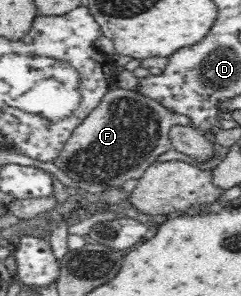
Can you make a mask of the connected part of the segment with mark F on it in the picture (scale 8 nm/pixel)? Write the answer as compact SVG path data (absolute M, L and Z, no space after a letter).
M112 87L105 100L71 131L69 138L63 141L49 164L59 168L69 180L121 188L126 180L141 178L157 156L172 148L170 132L173 127L188 126L185 122L183 116L169 112L164 106L138 95L134 90Z

